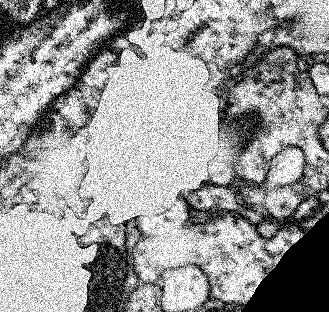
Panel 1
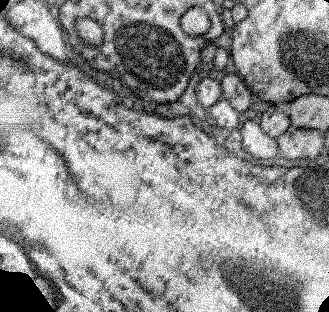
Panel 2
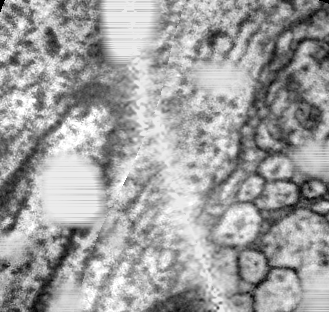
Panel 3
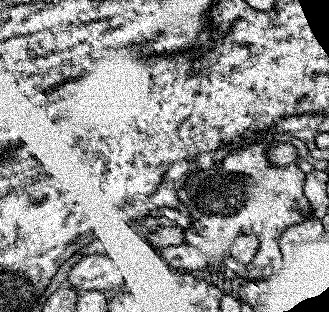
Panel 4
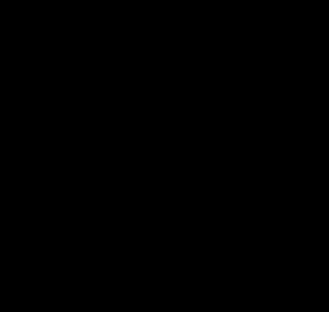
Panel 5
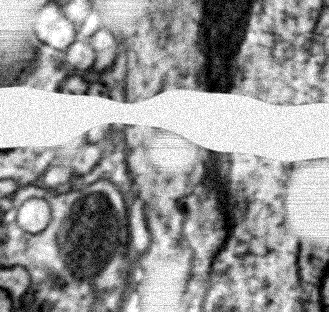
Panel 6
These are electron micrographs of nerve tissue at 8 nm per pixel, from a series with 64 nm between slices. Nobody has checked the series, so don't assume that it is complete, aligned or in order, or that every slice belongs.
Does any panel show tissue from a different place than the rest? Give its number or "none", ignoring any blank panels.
none

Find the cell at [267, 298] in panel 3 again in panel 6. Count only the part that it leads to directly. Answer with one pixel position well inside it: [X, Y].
[50, 24]

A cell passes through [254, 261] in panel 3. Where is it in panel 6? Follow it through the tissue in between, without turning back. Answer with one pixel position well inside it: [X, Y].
[80, 54]

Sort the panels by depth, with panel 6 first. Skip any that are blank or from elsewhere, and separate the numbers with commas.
6, 2, 4, 1, 3

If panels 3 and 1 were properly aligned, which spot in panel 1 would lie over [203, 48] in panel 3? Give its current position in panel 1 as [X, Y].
[183, 35]

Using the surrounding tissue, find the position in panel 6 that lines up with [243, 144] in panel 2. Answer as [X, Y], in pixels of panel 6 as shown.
[111, 69]

